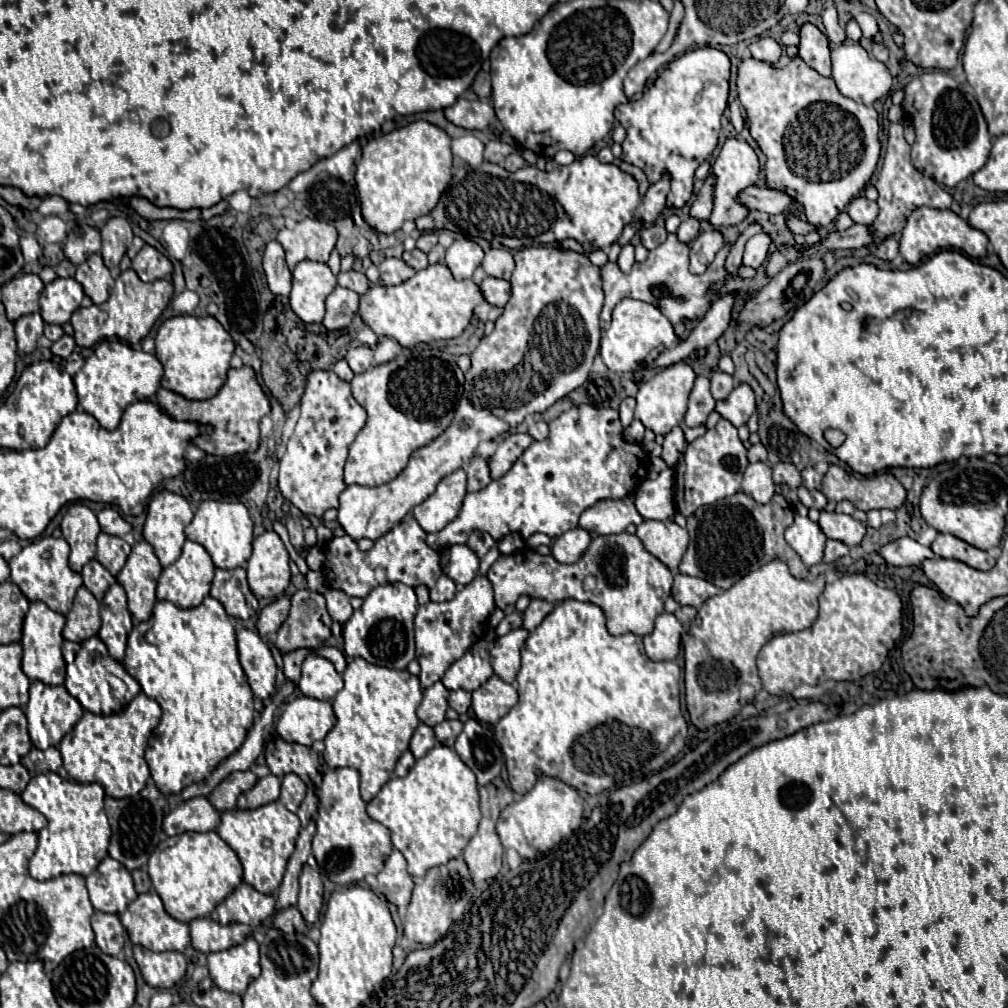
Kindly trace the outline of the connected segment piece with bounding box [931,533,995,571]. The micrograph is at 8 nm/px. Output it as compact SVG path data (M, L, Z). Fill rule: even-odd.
M939 533L937 539L933 541L931 549L937 557L957 559L957 561L967 563L973 569L979 569L979 571L987 571L995 565L995 559L989 557L985 551L981 551L981 549L957 539L955 535L949 535L949 533Z

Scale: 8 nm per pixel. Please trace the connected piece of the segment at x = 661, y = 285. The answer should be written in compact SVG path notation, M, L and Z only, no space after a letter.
M669 233L665 243L649 251L647 259L643 263L635 263L631 273L627 275L619 271L617 263L607 261L601 267L601 281L603 281L603 293L605 293L605 303L601 311L601 331L609 327L613 307L625 297L641 299L641 301L655 305L673 325L677 325L679 321L701 321L707 309L711 307L711 303L717 299L717 293L713 293L713 283L723 283L729 279L725 271L725 259L727 259L729 249L731 245L723 245L717 251L715 261L701 275L689 273L689 245L677 241L675 233Z

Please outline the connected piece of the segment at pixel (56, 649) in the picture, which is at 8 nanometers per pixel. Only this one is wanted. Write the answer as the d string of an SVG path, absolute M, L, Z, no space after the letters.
M41 601L31 603L25 615L23 639L21 639L23 671L31 681L41 681L45 685L63 685L65 681L65 659L63 659L61 650L63 627L65 627L65 617L61 613L55 613Z

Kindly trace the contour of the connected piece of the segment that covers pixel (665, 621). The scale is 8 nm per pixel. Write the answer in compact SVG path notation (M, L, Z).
M661 613L655 619L655 629L651 635L643 637L645 653L651 661L671 661L677 657L681 647L681 633L685 629L675 615Z

